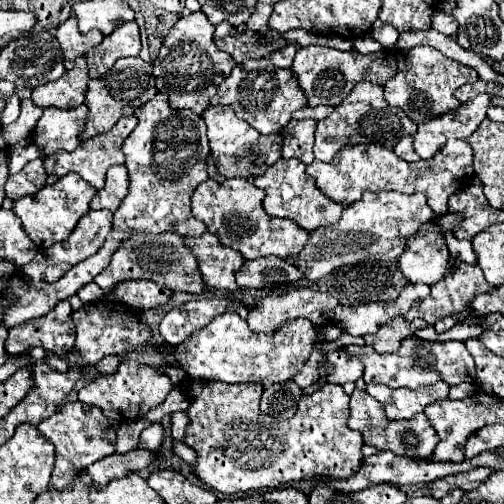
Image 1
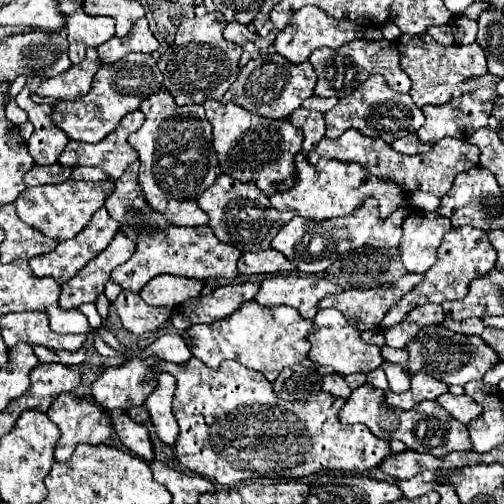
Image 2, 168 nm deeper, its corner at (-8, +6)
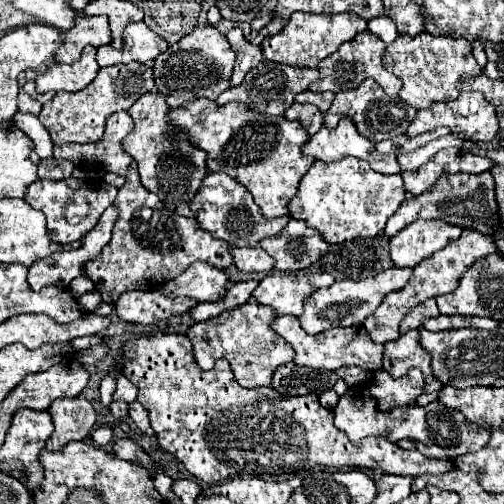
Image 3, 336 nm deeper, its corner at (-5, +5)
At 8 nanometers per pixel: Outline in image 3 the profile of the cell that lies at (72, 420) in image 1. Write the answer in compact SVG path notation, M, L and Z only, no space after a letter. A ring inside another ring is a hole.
M83 396L59 398L49 406L55 430L47 440L49 450L61 450L67 442L83 440L95 426L95 410Z

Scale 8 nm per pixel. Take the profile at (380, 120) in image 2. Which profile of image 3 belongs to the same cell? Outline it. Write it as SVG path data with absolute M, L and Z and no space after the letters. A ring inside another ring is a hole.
M365 80L365 82L361 82L361 86L349 90L349 92L335 94L335 100L325 114L325 126L335 128L343 116L349 116L355 122L359 134L367 136L371 142L381 142L381 140L405 134L405 130L413 122L415 114L417 114L417 110L413 106L391 100L373 80Z

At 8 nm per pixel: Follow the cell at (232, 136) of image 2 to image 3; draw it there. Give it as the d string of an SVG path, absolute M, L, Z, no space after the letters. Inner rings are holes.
M197 98L193 102L187 102L185 106L171 108L169 110L169 122L171 128L167 134L169 140L177 138L181 132L191 140L193 146L199 150L207 152L207 168L211 172L225 172L237 182L241 182L251 194L257 206L261 208L261 214L265 218L277 218L277 216L287 216L287 204L289 200L297 194L299 180L305 176L305 172L311 168L315 158L305 158L301 154L303 144L309 140L309 134L299 122L285 120L283 116L267 116L267 114L257 114L249 106L239 104L239 102L229 102L225 106L219 106L207 98Z

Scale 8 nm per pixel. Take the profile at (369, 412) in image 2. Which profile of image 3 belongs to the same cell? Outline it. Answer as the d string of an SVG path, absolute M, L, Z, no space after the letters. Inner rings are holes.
M353 386L339 398L335 408L335 426L343 430L351 442L359 442L367 436L385 436L391 442L409 438L417 444L421 454L431 458L459 458L467 452L477 452L487 444L489 438L489 430L483 426L473 426L473 422L469 422L459 410L449 410L439 400L427 404L427 408L403 406L389 412L379 412L375 408L375 400L369 394L369 386Z

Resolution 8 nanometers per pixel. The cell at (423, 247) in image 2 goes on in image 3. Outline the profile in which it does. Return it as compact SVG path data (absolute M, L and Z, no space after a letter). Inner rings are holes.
M417 220L389 240L391 260L399 268L413 268L451 240L457 240L461 232L461 226L447 224L445 220Z

